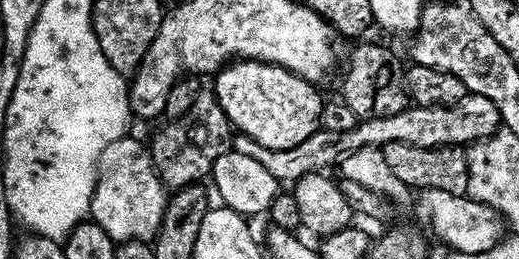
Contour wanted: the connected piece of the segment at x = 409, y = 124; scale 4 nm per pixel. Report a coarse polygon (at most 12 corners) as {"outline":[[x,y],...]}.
{"outline":[[468,92],[452,106],[408,105],[322,128],[297,148],[236,137],[280,183],[326,171],[366,146],[470,147],[501,119],[493,100]]}

